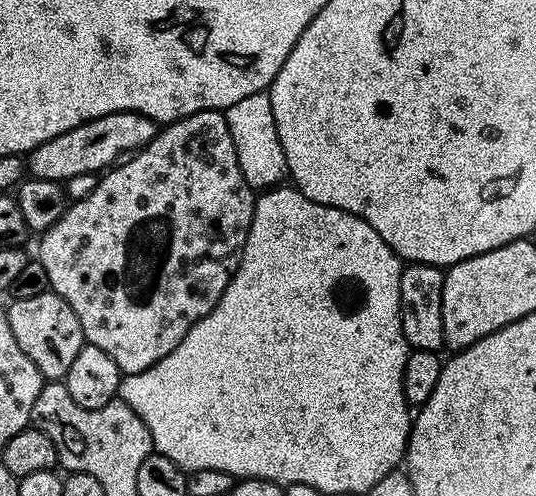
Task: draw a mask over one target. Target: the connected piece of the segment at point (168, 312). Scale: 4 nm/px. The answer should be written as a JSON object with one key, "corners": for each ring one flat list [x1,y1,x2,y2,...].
{"corners":[[218,109,197,111,179,121,164,124,145,148,130,154,122,163,108,168,98,178,89,195,80,201,71,201,65,215,61,215,61,219,57,219,57,223,53,223,53,227,49,227,38,238,37,260,49,275,50,292,56,293,61,299,65,299,65,303,69,303,69,307,73,307,73,315,77,315,77,323,81,323,84,342,93,347,101,347,101,351,105,351,105,355,109,355,113,363,117,363,120,374,140,373,165,359,165,355,169,355,169,351,173,351,173,347,177,347,177,343,185,339,189,327,193,327,193,323,197,323,205,315,209,315,213,307,217,307,243,257,256,200,256,190,251,189,249,183,245,183,245,175,241,175,241,163,237,163,237,151,233,151,233,135,229,135,226,116]]}

